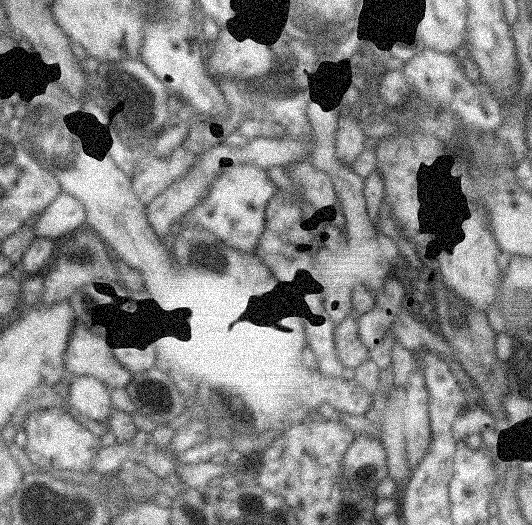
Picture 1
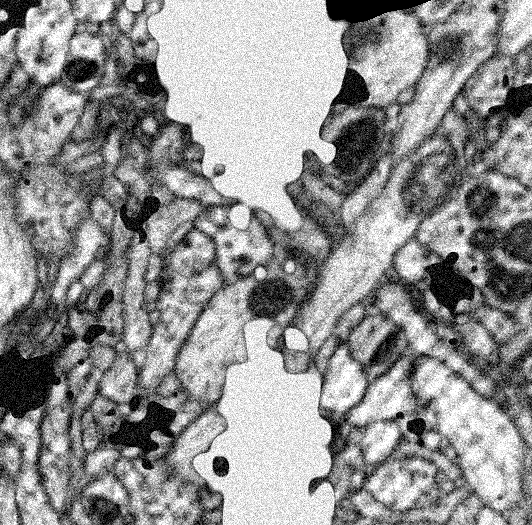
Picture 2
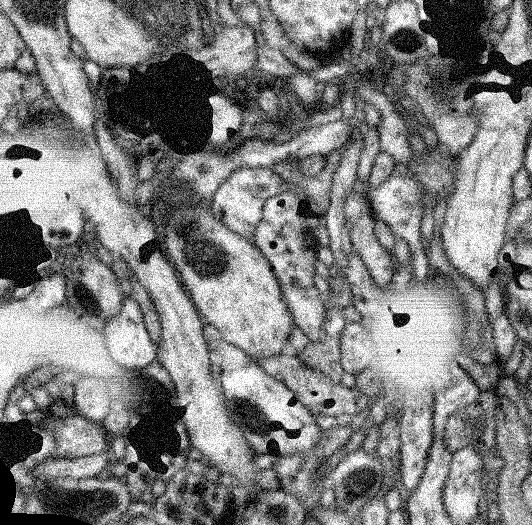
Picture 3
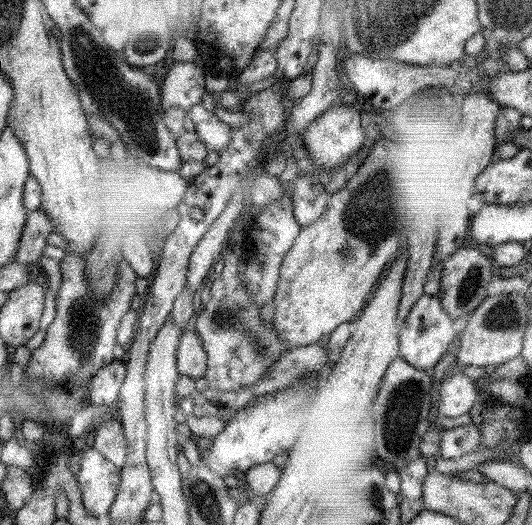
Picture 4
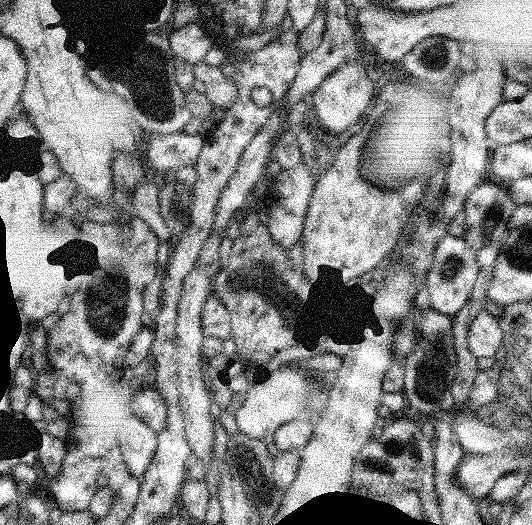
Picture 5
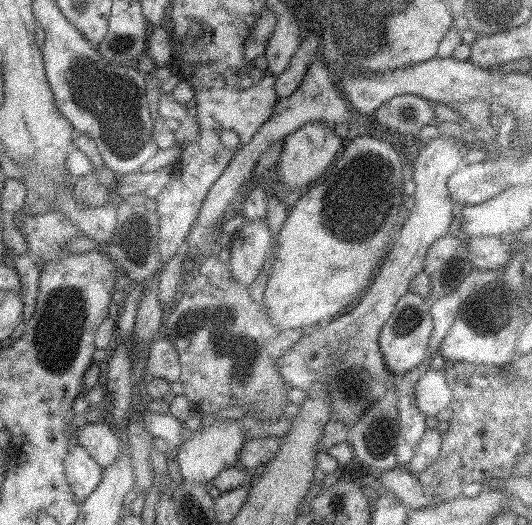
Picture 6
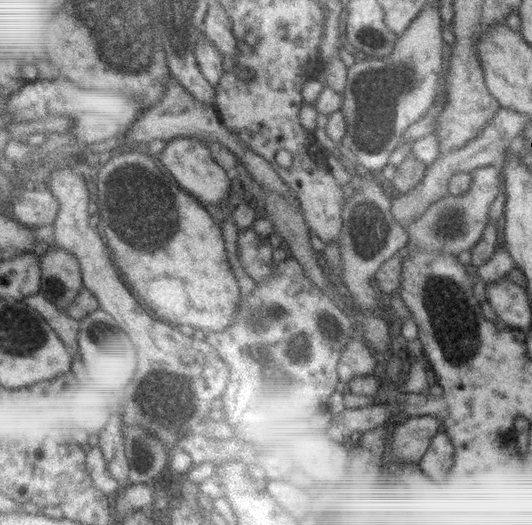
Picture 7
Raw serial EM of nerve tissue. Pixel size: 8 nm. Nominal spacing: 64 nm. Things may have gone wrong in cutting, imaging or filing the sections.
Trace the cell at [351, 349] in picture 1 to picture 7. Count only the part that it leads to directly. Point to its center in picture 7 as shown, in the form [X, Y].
[357, 360]

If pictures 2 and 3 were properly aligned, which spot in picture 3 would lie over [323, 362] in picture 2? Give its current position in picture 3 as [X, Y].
[150, 320]

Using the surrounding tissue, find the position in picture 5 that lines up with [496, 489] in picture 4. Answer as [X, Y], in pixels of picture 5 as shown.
[531, 427]

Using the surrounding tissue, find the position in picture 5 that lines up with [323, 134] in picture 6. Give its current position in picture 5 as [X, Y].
[354, 84]

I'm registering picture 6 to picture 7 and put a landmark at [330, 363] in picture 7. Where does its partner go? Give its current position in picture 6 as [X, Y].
[185, 365]

